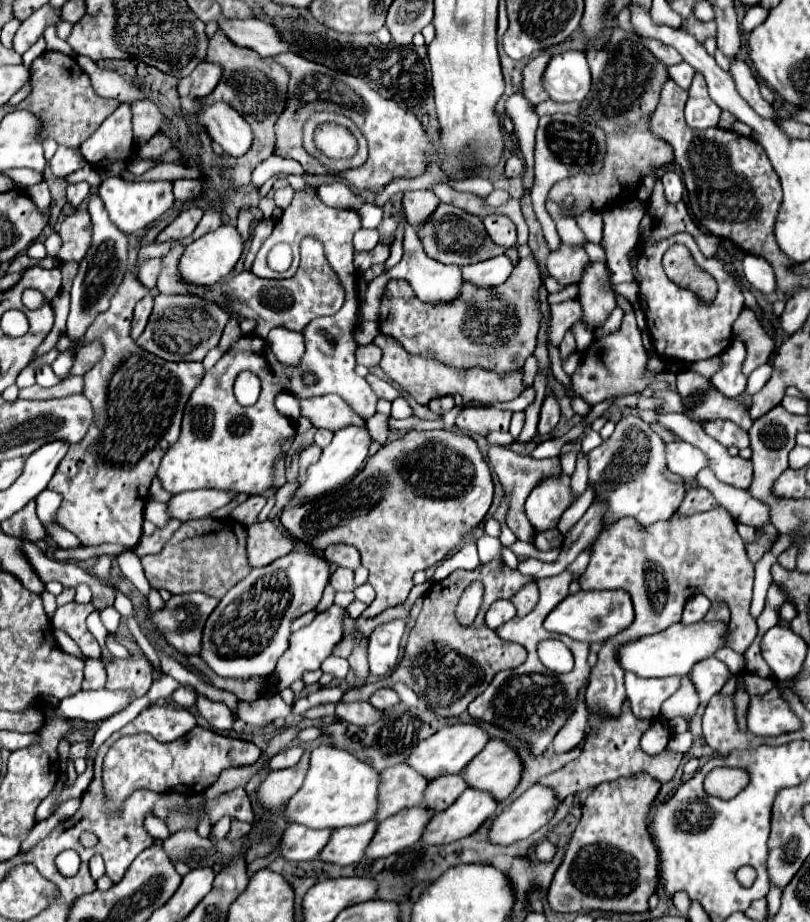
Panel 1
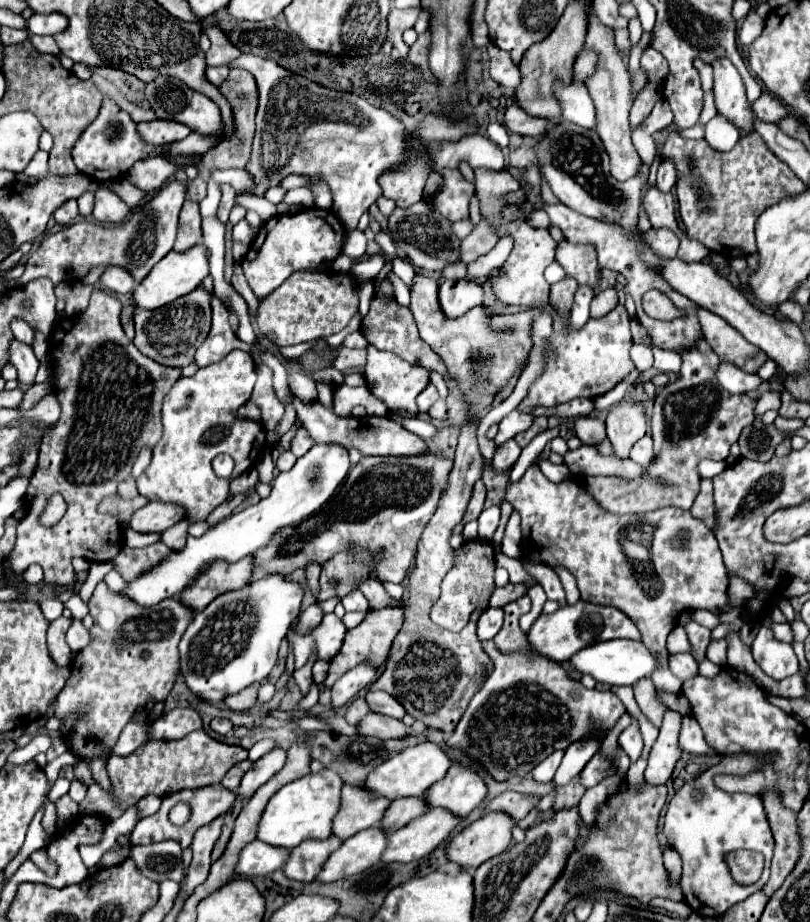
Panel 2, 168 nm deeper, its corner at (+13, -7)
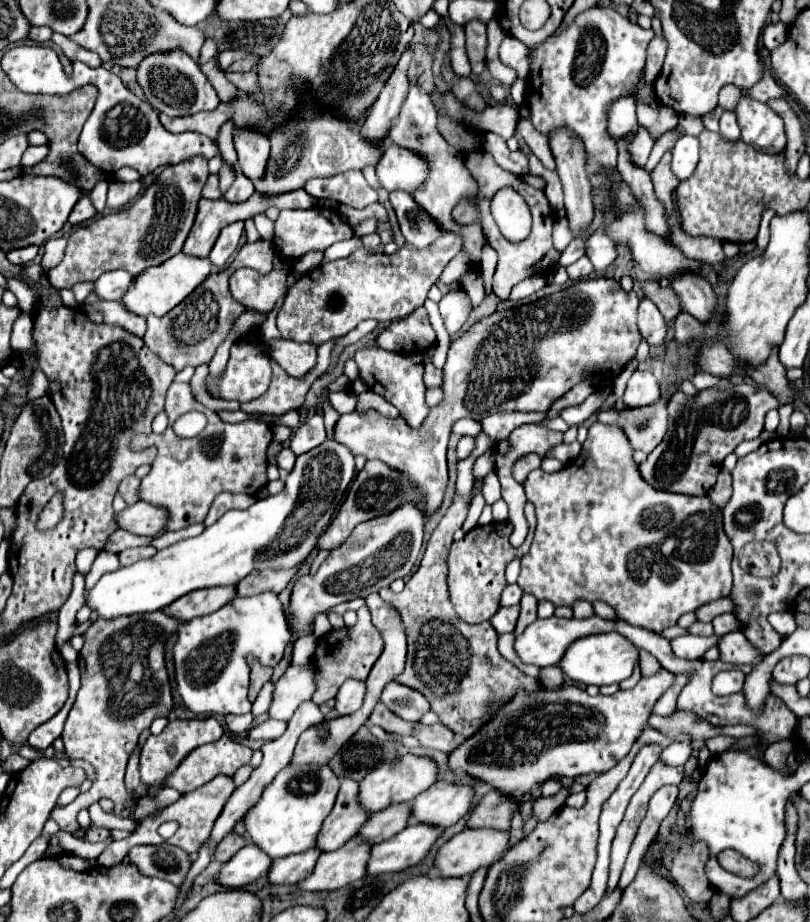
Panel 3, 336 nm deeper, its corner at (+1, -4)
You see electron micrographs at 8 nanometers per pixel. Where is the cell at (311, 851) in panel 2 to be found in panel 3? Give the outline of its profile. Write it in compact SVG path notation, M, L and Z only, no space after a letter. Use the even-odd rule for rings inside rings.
M308 849L298 855L274 859L268 869L268 881L272 885L284 885L284 883L300 883L304 877L308 877L316 865L316 859L320 857L318 849Z

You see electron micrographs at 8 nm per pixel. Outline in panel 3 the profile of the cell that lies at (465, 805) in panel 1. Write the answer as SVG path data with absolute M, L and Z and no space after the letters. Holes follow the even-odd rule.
M412 823L388 841L372 847L370 861L366 863L368 875L398 873L420 863L438 839L442 829L424 823Z

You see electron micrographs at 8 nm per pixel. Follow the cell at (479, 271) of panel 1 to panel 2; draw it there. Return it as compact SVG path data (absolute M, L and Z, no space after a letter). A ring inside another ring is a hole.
M452 278L440 284L440 306L448 318L458 318L466 310L484 302L486 278Z

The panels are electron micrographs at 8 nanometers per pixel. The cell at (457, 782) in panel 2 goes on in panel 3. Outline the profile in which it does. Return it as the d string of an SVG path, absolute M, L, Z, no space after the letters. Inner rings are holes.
M436 781L426 793L420 793L412 803L412 819L434 827L450 827L470 809L472 789L466 785L452 785Z

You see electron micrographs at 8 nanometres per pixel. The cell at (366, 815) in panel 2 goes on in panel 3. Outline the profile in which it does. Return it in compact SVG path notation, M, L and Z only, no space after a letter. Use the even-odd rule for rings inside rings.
M344 779L336 797L336 805L330 811L330 817L326 817L322 833L318 833L320 851L338 849L360 831L368 815L358 805L358 783L352 779Z

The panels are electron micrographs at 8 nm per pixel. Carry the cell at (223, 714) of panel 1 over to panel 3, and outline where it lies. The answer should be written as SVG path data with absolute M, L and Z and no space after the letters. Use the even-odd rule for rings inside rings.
M226 715L226 727L232 733L242 733L248 731L248 727L252 725L252 715Z

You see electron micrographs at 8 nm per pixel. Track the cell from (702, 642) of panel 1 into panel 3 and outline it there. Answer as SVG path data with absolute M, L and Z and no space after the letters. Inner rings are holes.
M596 633L590 637L582 637L574 641L566 653L562 655L562 661L558 667L566 677L570 677L574 683L580 685L610 685L610 683L620 683L632 675L634 663L638 661L638 647L630 643L626 637L620 633Z

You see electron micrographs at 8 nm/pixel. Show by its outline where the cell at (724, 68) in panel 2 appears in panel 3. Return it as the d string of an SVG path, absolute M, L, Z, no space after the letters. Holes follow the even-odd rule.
M742 95L736 117L742 129L742 141L764 153L784 153L786 151L786 133L784 121L770 111L766 103L752 101Z

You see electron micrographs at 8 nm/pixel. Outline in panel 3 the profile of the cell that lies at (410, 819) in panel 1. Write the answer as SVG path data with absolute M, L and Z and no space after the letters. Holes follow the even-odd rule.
M352 837L340 849L322 853L310 877L302 879L298 887L302 891L336 891L344 885L360 879L366 871L372 845L364 837Z

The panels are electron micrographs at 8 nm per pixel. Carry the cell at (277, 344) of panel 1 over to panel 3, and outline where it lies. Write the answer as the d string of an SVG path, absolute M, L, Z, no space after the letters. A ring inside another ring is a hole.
M324 395L324 401L322 401L322 417L324 417L324 423L326 423L326 431L328 431L328 439L334 439L334 425L338 423L338 417L340 413L334 411Z

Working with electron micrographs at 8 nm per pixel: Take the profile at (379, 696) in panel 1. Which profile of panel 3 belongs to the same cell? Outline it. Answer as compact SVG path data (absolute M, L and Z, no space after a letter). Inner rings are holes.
M396 681L386 685L382 691L382 703L404 721L420 721L422 715L430 711L430 703L422 693Z

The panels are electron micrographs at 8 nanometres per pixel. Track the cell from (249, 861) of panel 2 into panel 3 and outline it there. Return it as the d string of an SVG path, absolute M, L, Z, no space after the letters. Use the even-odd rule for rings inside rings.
M254 843L244 845L228 863L222 865L220 873L216 875L216 883L224 889L240 889L258 877L264 877L270 869L272 859L262 853Z

